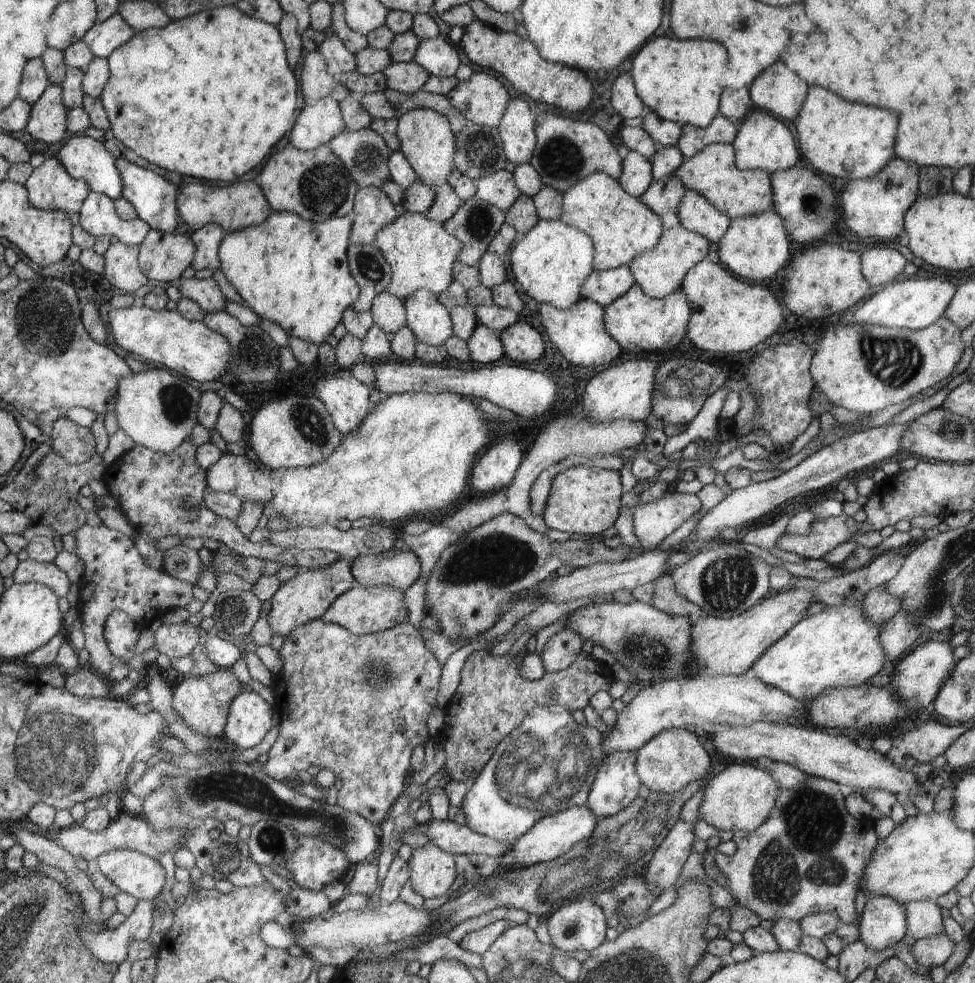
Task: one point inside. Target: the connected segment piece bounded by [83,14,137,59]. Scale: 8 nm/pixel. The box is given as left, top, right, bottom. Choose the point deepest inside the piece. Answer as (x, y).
(104, 38)

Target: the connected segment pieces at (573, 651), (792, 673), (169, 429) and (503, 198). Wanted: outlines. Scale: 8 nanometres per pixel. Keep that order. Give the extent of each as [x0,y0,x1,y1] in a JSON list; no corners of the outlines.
[[541,627,583,672],[744,603,887,700],[113,365,201,454],[475,170,522,211]]

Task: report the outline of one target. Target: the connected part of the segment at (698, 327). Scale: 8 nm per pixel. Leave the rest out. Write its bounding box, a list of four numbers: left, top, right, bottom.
[681,257,782,354]

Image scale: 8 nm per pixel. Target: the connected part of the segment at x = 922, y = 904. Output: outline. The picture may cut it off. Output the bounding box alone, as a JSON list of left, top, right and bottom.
[905,901,944,940]

